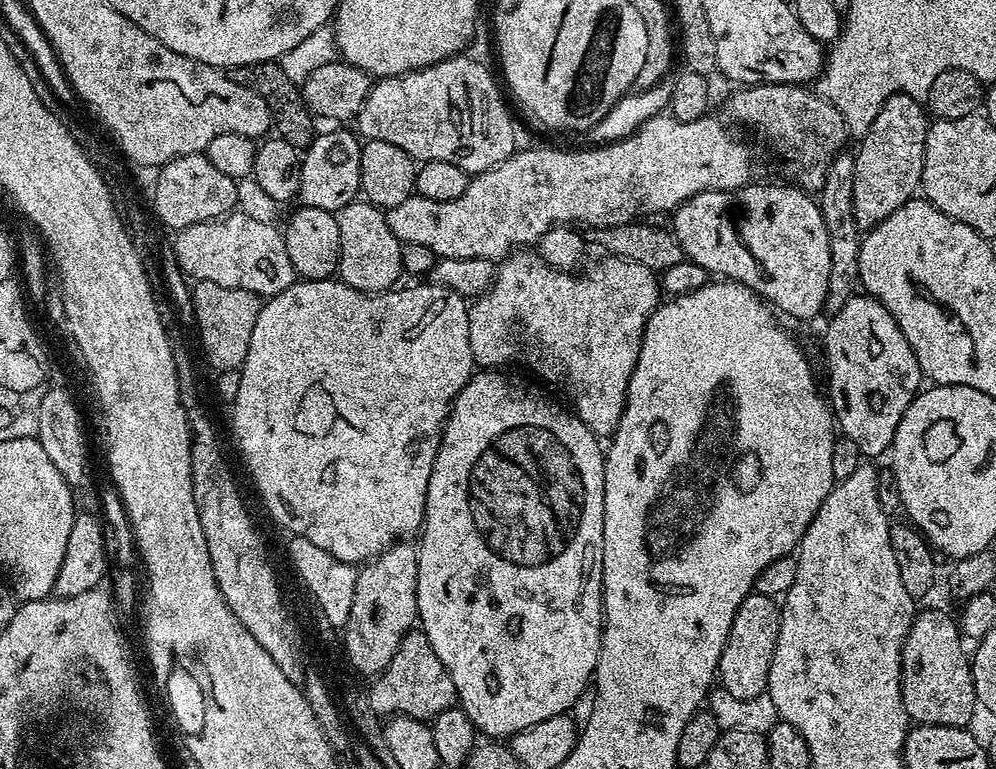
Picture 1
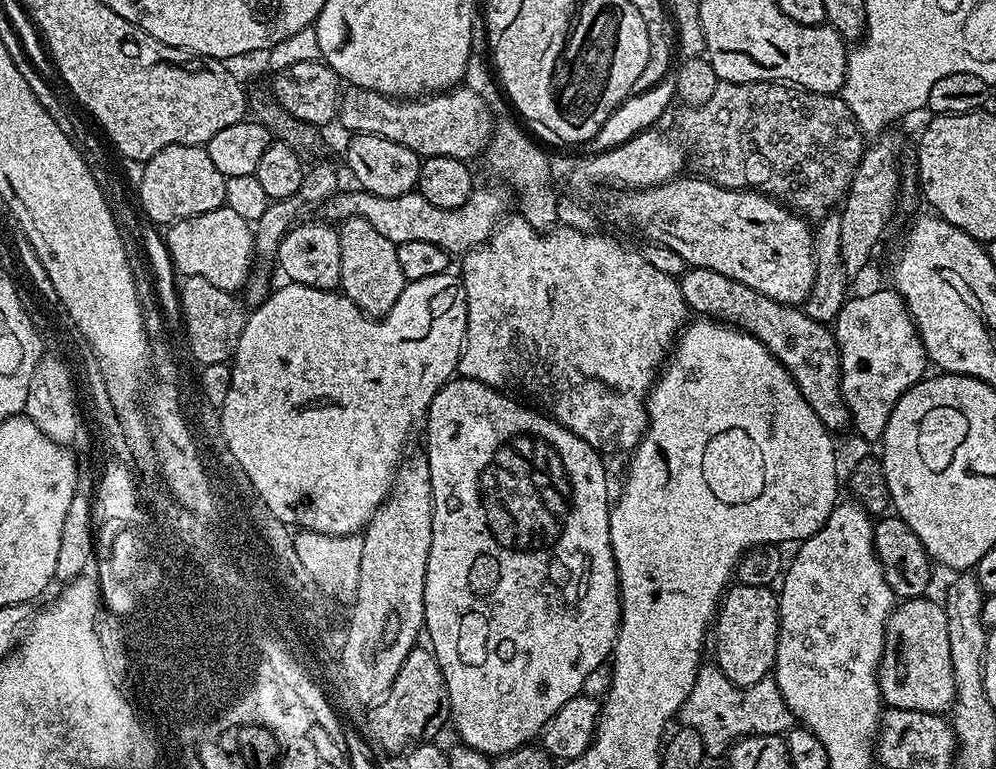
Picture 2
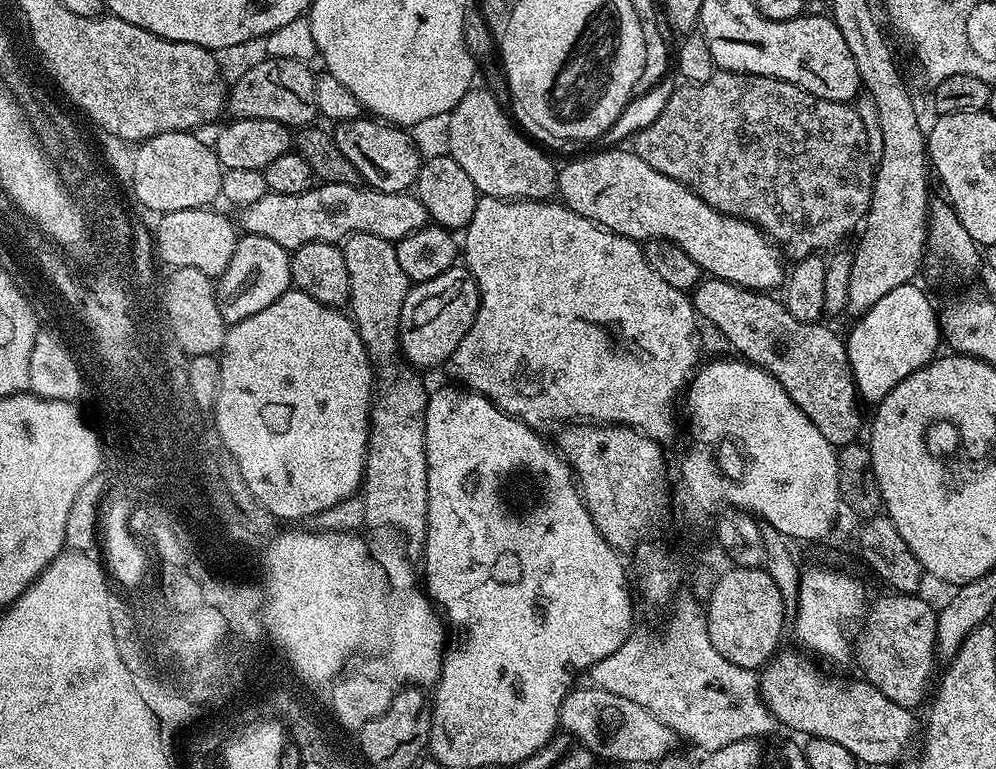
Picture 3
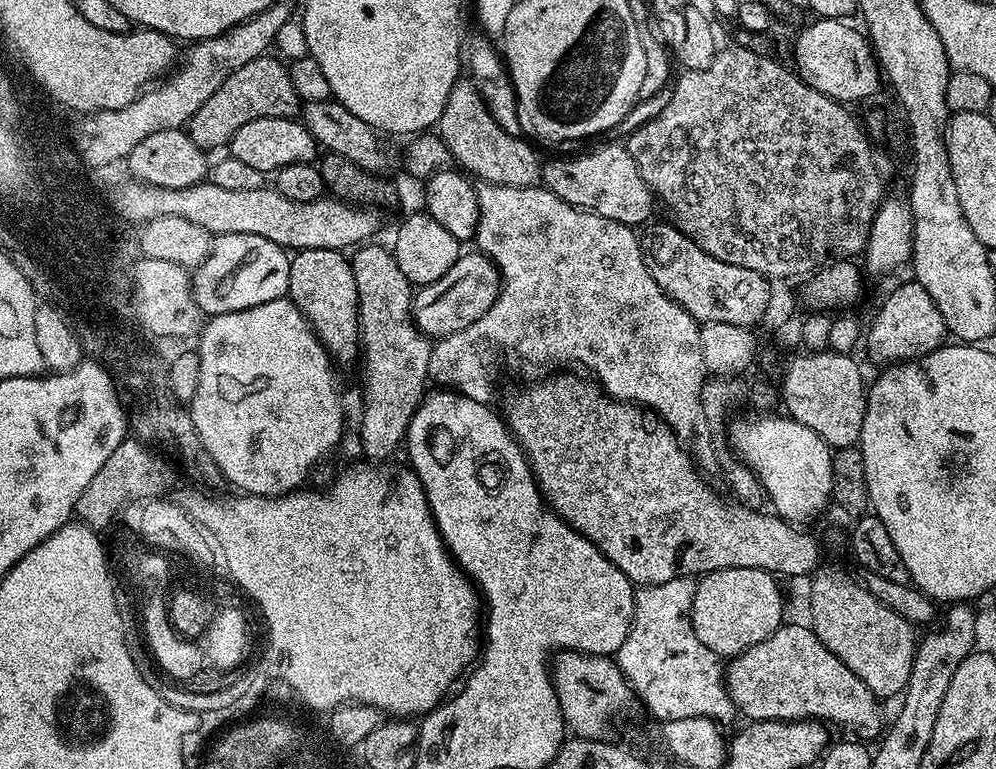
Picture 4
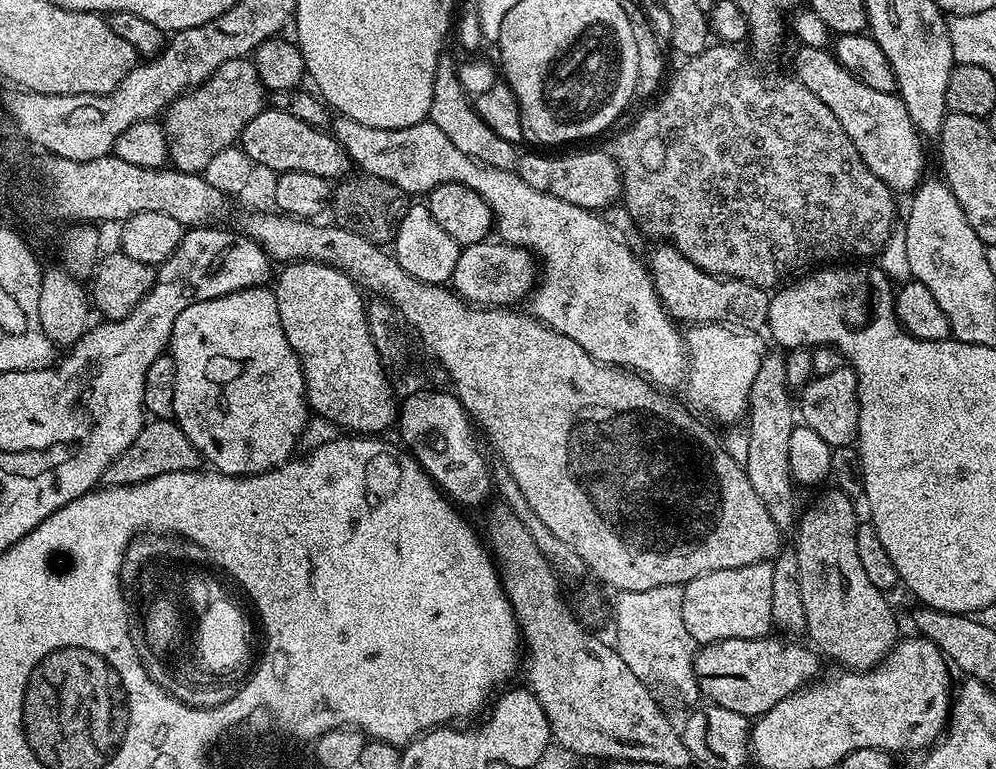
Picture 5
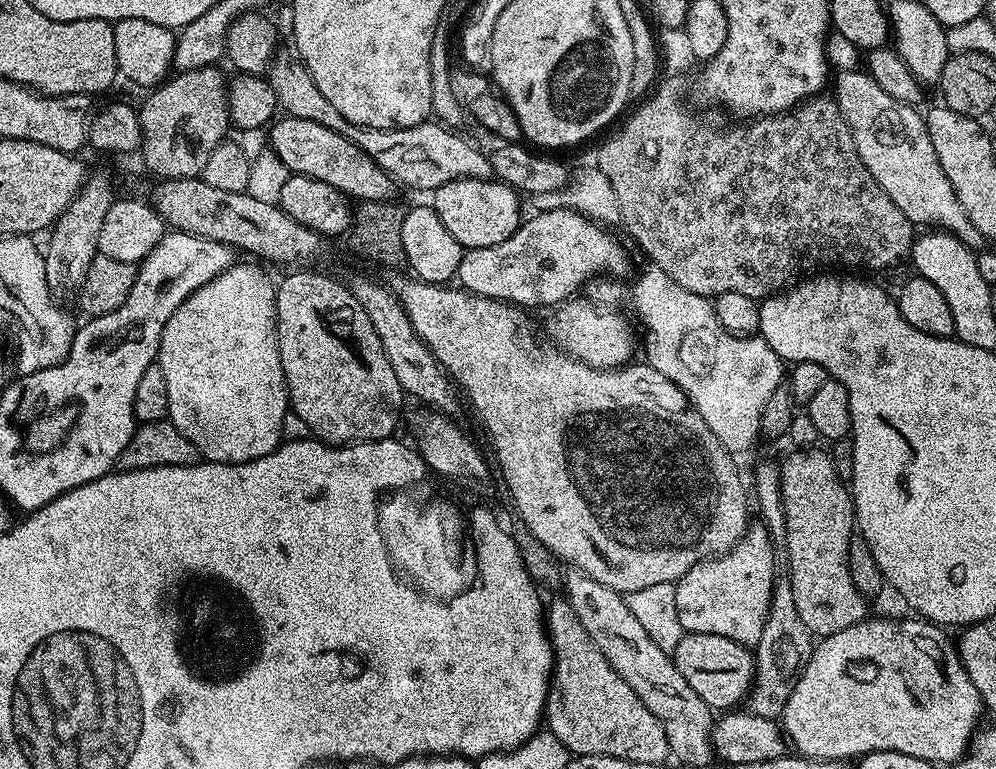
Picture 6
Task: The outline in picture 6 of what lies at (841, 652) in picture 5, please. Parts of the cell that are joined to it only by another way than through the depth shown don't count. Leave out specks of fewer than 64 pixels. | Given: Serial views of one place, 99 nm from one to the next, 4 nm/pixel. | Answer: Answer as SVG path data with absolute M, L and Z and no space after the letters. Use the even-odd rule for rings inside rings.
M819 447L807 450L792 450L788 461L782 464L781 494L785 507L786 536L782 545L788 551L788 571L786 577L793 586L794 603L798 606L799 617L806 622L813 637L823 638L838 634L869 615L869 601L854 586L850 578L850 542L854 535L854 513L850 488L834 470L834 462L827 451L819 452Z

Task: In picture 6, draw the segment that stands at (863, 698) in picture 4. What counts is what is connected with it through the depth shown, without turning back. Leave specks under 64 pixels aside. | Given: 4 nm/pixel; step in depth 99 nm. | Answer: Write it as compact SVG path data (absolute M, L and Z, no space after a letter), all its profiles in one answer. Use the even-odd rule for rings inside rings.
M685 632L671 658L691 689L713 710L732 710L743 705L756 679L753 653L745 645L722 638L722 634Z

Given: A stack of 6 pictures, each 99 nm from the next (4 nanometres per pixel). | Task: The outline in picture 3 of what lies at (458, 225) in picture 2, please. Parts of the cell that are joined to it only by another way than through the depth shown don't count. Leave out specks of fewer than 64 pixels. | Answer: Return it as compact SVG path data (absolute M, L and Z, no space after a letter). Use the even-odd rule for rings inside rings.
M317 183L302 194L270 192L239 209L238 224L249 236L261 236L295 250L310 242L339 245L355 232L374 234L393 242L429 227L426 206L411 191L384 193L360 184Z

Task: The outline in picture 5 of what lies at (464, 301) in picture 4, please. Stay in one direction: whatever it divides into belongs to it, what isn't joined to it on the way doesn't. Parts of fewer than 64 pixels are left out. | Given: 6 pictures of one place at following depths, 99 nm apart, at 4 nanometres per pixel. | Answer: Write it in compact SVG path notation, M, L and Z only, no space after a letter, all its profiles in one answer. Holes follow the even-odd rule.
M503 242L469 244L454 266L450 281L457 296L468 303L486 308L516 306L520 299L527 297L538 283L538 261L526 248Z

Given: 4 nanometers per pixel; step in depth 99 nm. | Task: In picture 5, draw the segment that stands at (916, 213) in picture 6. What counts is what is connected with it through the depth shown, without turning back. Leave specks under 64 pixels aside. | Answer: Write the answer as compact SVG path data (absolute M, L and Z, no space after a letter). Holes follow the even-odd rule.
M797 47L792 56L792 68L795 79L799 80L810 94L818 94L826 106L830 106L834 118L846 130L846 138L854 142L854 150L866 162L866 166L893 193L915 193L925 179L924 144L920 131L910 122L906 106L900 101L896 92L883 92L866 86L854 74L850 74L836 60L828 48Z

